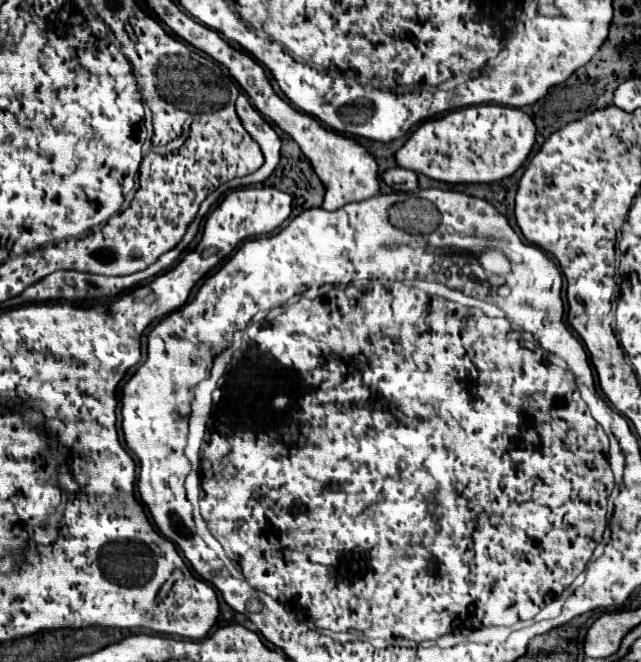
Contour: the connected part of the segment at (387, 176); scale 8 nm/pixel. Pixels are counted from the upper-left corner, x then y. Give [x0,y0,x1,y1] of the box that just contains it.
[381,167,419,193]

